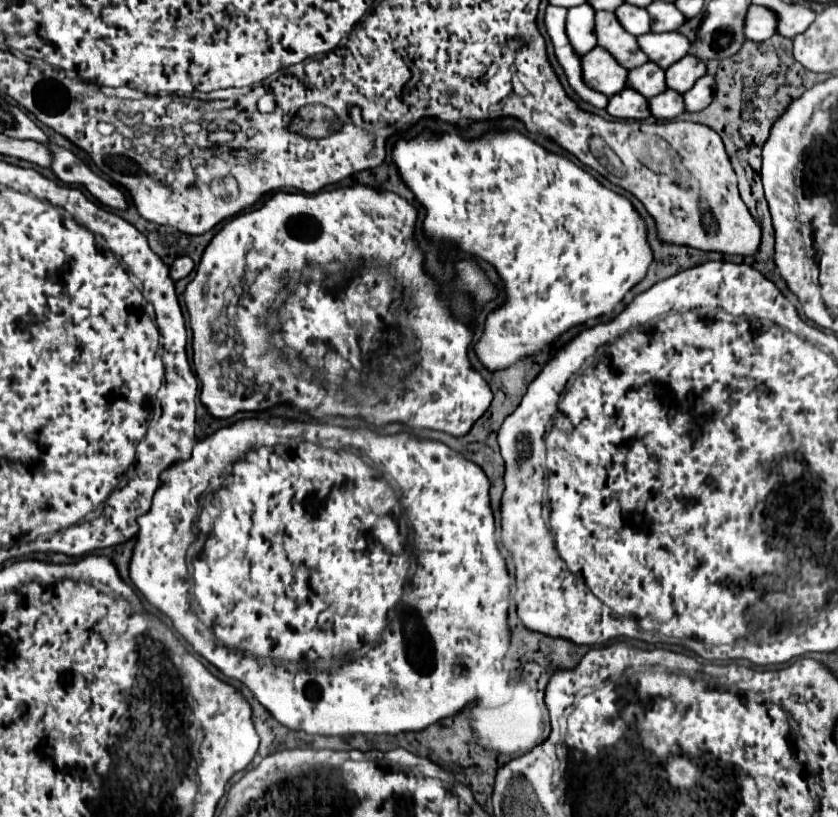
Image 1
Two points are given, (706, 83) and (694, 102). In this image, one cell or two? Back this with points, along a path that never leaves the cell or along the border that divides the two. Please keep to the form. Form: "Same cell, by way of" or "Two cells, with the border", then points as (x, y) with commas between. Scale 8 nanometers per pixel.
Same cell, by way of (700, 91)

